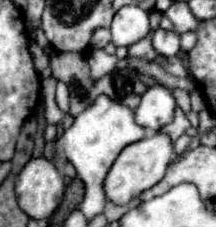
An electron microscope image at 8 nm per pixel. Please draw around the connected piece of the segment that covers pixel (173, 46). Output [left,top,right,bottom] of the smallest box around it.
[152,29,180,57]

